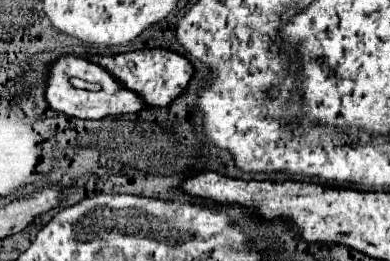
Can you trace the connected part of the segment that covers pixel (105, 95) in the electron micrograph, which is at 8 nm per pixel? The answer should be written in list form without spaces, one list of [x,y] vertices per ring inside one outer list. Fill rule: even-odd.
[[[72,55],[62,57],[52,65],[52,71],[50,71],[50,77],[48,77],[46,99],[48,99],[52,109],[66,113],[70,117],[78,117],[78,119],[102,119],[102,117],[108,117],[108,115],[126,115],[126,113],[138,113],[138,111],[146,109],[146,103],[134,91],[122,87],[104,67],[100,67],[92,61],[80,59],[80,57],[72,57]],[[70,77],[80,77],[80,79],[86,79],[86,81],[92,81],[92,83],[100,83],[104,89],[102,91],[76,89],[70,83]]]

